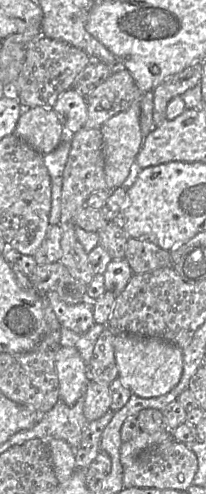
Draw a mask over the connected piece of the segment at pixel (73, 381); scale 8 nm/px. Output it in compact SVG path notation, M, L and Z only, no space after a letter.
M61 347L55 356L55 369L59 381L59 397L68 406L85 396L87 365L74 347Z

